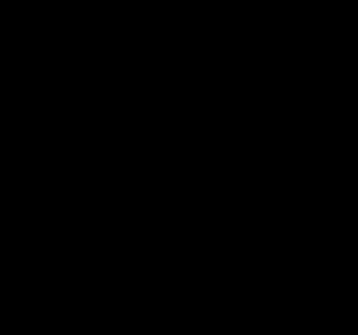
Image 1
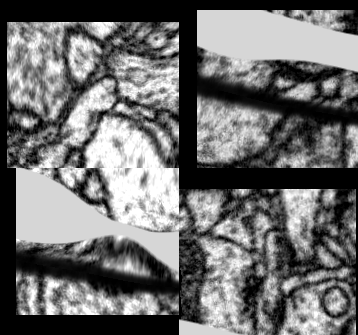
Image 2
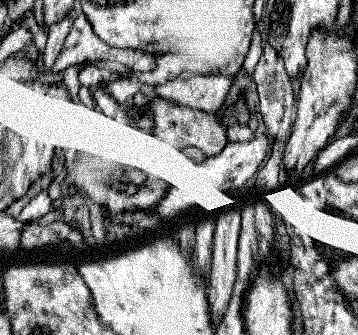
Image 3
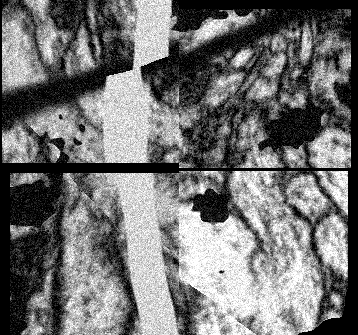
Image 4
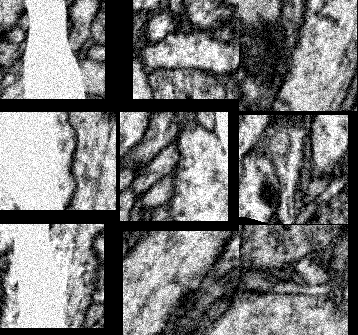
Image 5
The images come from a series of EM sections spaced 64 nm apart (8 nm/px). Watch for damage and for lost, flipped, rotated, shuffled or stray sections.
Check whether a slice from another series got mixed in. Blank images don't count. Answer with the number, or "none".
none

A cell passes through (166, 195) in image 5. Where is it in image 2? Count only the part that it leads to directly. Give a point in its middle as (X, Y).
(94, 188)

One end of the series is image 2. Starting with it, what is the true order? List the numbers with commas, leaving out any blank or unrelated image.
2, 3, 4, 5

